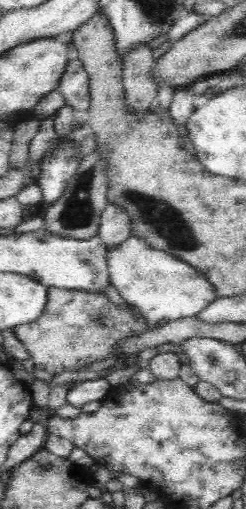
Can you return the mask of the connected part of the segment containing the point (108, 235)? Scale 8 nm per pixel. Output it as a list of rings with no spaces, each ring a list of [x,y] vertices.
[[[107,204],[101,216],[98,236],[108,250],[116,248],[121,242],[131,237],[129,214],[119,205]]]

